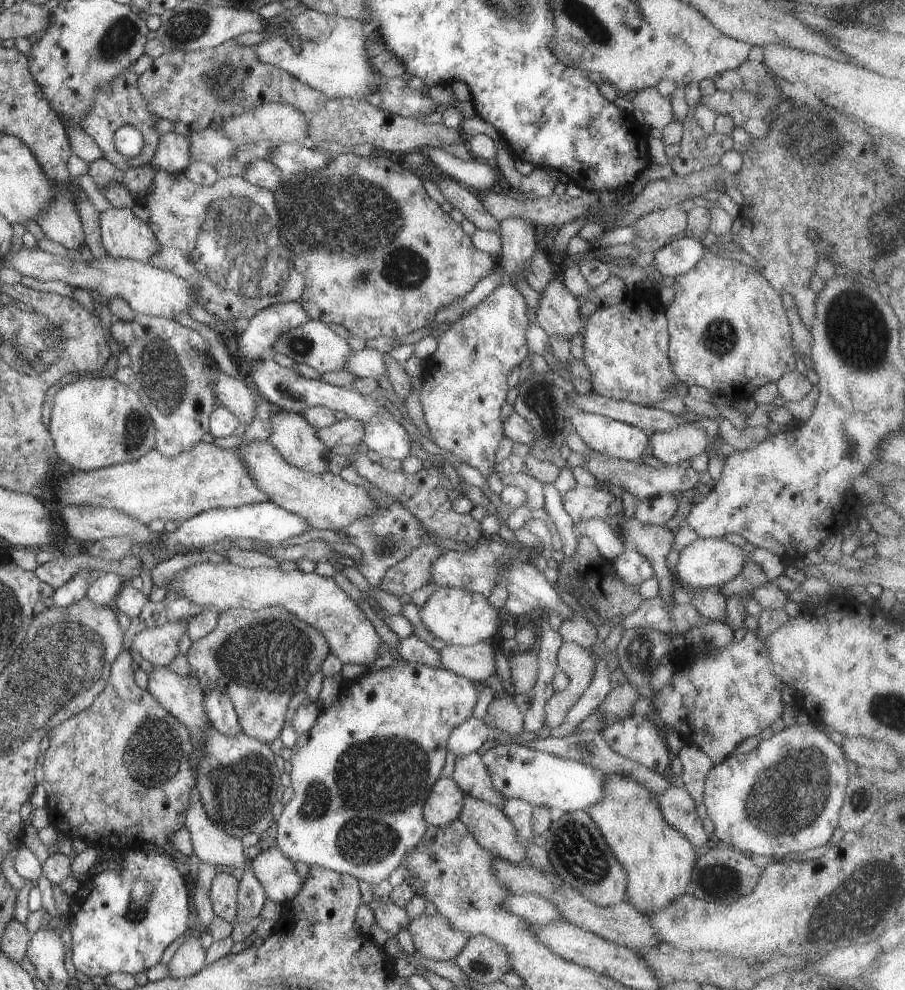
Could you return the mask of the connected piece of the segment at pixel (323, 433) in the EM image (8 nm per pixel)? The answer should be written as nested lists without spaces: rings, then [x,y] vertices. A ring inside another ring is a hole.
[[[349,417],[315,431],[315,436],[328,449],[335,445],[343,445],[347,448],[359,445],[362,442],[363,435],[362,422]]]

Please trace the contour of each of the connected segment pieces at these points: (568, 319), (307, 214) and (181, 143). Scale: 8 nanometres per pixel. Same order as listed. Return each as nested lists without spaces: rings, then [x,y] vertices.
[[[551,277],[539,293],[535,324],[548,336],[558,334],[569,341],[584,330],[585,321],[578,314],[579,304],[579,299],[566,290],[560,277]]]
[[[349,152],[333,157],[324,167],[319,167],[317,170],[290,174],[282,179],[280,185],[276,186],[272,195],[281,219],[280,232],[294,252],[295,270],[304,278],[304,289],[298,303],[309,319],[317,319],[327,326],[339,324],[348,330],[349,334],[362,338],[364,341],[378,336],[389,338],[389,336],[409,334],[413,330],[427,327],[441,307],[464,297],[479,282],[479,279],[496,268],[497,261],[491,258],[490,254],[481,252],[473,246],[470,236],[463,232],[460,224],[453,221],[451,216],[441,210],[439,205],[425,193],[422,182],[423,180],[419,177],[402,167],[399,161],[378,157],[375,153],[361,157]]]
[[[173,131],[159,136],[156,151],[148,162],[155,169],[168,173],[183,173],[189,163],[188,142]]]

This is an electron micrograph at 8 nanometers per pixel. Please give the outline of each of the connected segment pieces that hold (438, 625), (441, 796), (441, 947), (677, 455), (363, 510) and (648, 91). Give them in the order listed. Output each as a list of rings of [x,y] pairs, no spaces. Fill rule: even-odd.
[[[437,587],[428,596],[418,610],[420,623],[436,639],[446,645],[469,646],[485,640],[499,631],[499,620],[496,609],[487,604],[487,599],[479,593],[474,593],[457,587]]]
[[[440,776],[422,806],[422,817],[427,826],[451,824],[460,811],[462,798],[463,793],[452,778]]]
[[[437,912],[433,915],[421,913],[408,922],[406,929],[414,950],[434,961],[451,960],[468,939],[465,933],[451,928],[446,918]]]
[[[695,419],[685,425],[670,428],[665,432],[652,433],[648,438],[652,456],[663,465],[677,465],[678,462],[701,454],[707,444],[707,436],[701,424]]]
[[[243,441],[236,452],[255,486],[266,494],[269,502],[304,518],[311,528],[336,531],[353,522],[359,515],[374,513],[376,503],[366,490],[328,471],[311,474],[286,463],[270,441]]]
[[[645,87],[632,96],[624,99],[624,104],[630,109],[643,113],[644,124],[649,128],[663,128],[673,120],[672,106],[667,97],[662,96],[655,87]]]

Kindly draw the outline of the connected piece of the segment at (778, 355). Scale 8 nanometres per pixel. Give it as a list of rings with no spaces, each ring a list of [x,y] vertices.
[[[703,248],[704,254],[701,258],[685,273],[681,276],[676,276],[673,279],[671,288],[673,289],[673,300],[668,307],[664,307],[668,328],[668,359],[672,366],[672,373],[678,382],[685,385],[695,384],[702,386],[707,392],[722,392],[723,395],[733,394],[734,392],[742,392],[745,395],[752,395],[763,384],[767,382],[775,383],[776,380],[784,373],[793,371],[795,368],[800,367],[798,360],[794,359],[794,354],[791,353],[791,329],[786,317],[786,309],[781,305],[780,293],[773,290],[773,287],[769,284],[769,281],[759,272],[754,270],[741,262],[733,259],[726,259],[719,257],[719,250],[715,248]]]

